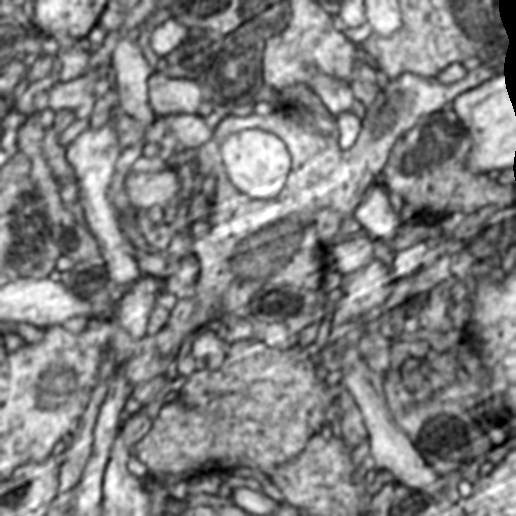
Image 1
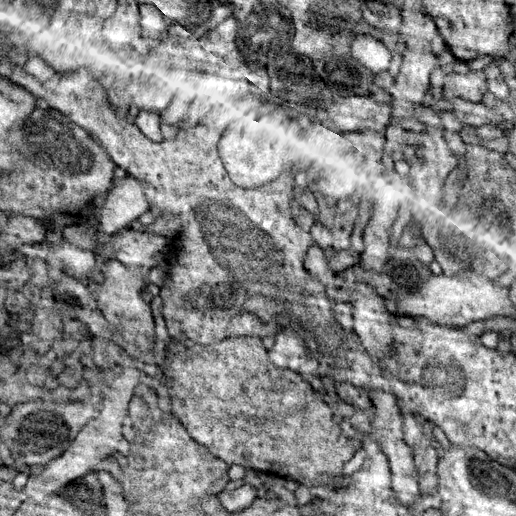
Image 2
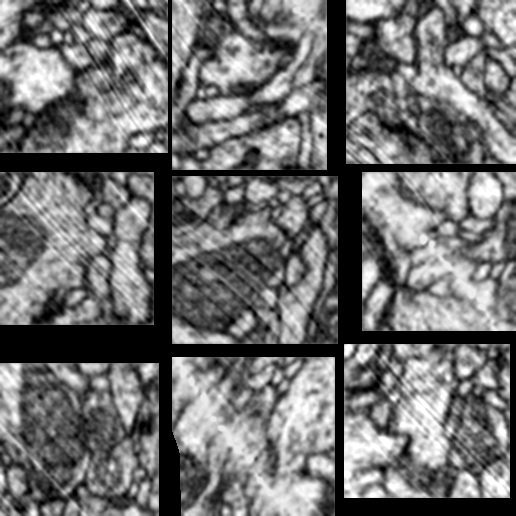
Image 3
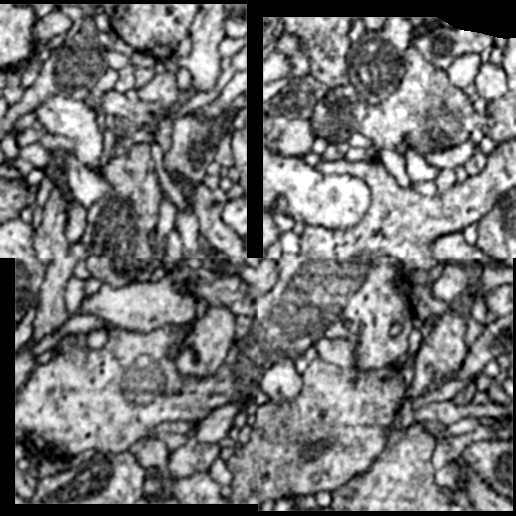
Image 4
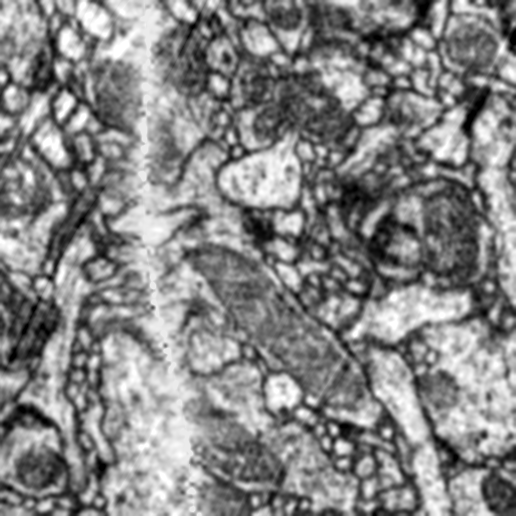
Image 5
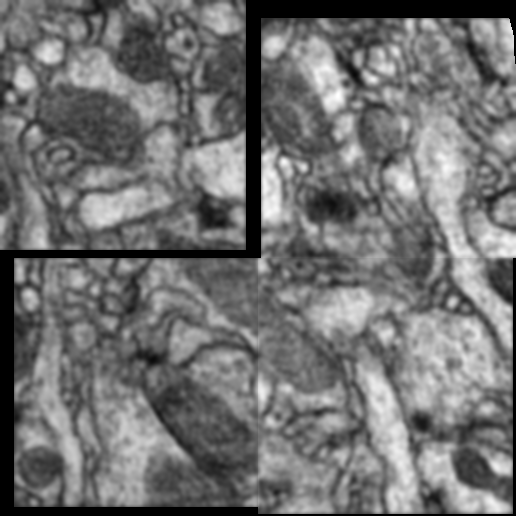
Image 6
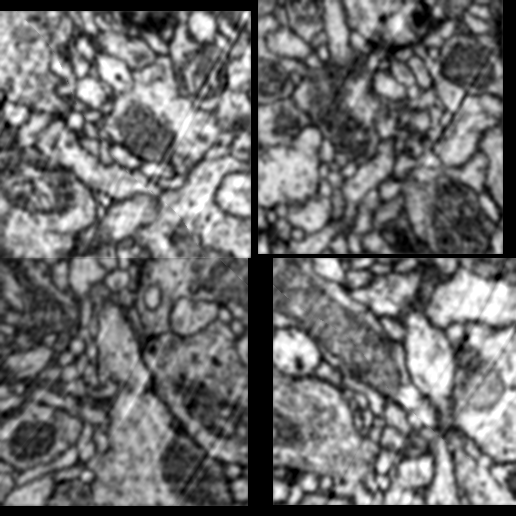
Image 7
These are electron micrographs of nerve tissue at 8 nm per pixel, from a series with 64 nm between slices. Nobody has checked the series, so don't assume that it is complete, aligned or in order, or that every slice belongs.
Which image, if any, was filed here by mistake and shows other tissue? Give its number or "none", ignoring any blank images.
none

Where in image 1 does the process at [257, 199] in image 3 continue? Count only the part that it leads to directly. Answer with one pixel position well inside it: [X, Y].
[353, 14]

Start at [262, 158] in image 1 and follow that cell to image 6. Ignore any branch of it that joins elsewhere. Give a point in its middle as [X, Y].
[238, 170]

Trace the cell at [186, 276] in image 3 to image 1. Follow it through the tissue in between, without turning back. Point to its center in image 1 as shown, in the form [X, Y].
[309, 44]

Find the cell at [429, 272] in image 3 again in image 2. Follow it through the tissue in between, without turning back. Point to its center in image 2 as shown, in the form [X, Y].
[386, 432]

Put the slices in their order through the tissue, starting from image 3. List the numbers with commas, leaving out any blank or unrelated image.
3, 6, 5, 7, 4, 2, 1

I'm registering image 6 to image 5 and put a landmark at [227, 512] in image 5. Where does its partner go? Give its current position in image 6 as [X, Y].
[210, 501]

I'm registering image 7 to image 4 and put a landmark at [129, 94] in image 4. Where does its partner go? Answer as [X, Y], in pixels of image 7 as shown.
[419, 89]

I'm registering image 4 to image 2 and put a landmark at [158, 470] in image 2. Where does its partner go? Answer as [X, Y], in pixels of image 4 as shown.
[402, 501]

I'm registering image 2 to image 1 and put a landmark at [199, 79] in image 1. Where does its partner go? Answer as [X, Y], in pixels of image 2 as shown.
[340, 97]

